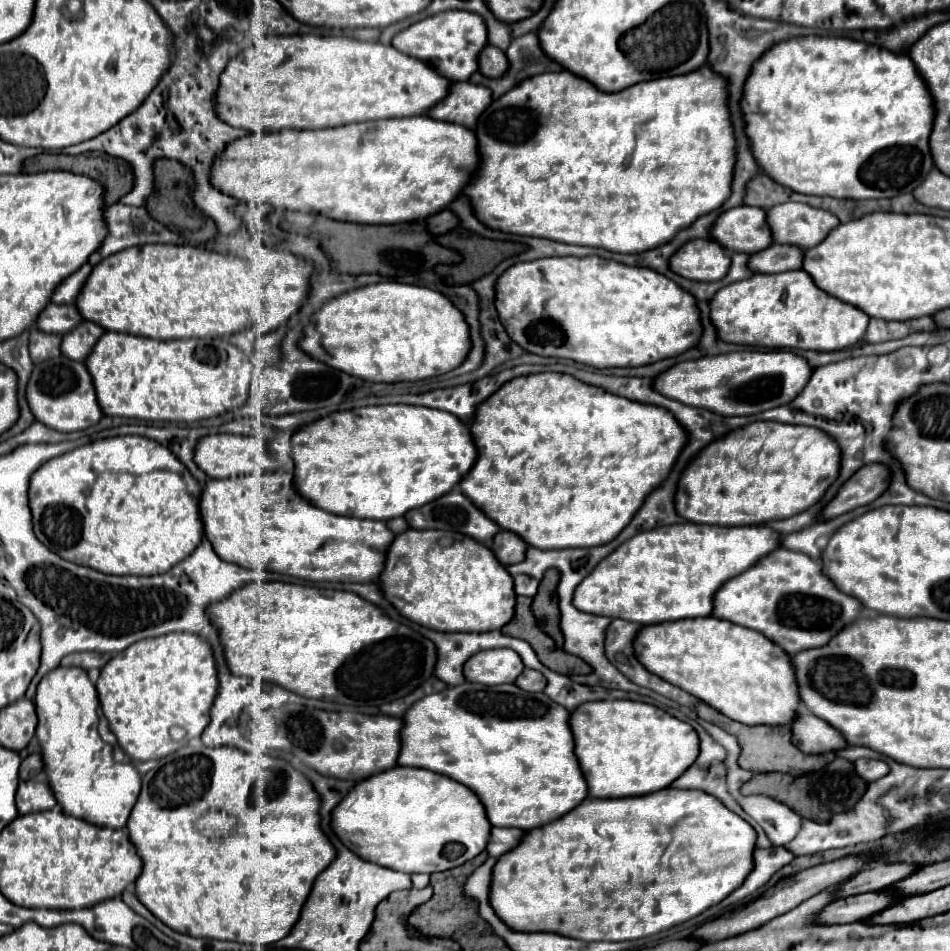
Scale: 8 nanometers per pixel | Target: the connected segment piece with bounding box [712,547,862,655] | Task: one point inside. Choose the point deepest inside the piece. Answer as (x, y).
(787, 597)

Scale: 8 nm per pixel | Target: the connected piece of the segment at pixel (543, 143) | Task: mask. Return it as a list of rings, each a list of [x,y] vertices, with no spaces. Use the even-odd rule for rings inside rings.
[[[704,63],[704,67],[688,75],[636,83],[620,93],[604,93],[584,77],[578,77],[570,71],[534,75],[532,79],[524,79],[524,83],[518,83],[512,91],[504,93],[500,99],[492,101],[482,115],[474,129],[482,155],[480,173],[464,193],[472,199],[472,207],[480,217],[480,221],[504,233],[544,237],[544,239],[572,243],[572,245],[604,247],[614,253],[644,253],[668,243],[676,233],[688,229],[698,217],[718,209],[720,203],[724,203],[732,193],[732,179],[734,179],[734,165],[736,165],[736,139],[734,139],[734,129],[728,111],[728,81],[716,75],[716,71],[708,67],[708,63]]]

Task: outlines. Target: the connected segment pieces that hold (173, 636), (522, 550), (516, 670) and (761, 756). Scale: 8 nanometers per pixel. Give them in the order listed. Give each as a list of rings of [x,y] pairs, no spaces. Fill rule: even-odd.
[[[168,633],[156,639],[144,639],[140,643],[134,643],[132,647],[124,649],[116,657],[112,657],[96,681],[98,699],[104,717],[110,723],[112,733],[118,737],[120,747],[124,753],[128,753],[134,761],[148,761],[148,759],[160,759],[172,751],[176,751],[184,741],[200,737],[204,727],[208,725],[208,711],[216,699],[218,691],[218,669],[216,659],[212,653],[212,647],[200,639],[200,635],[192,633]],[[180,725],[186,729],[184,741],[174,741],[170,737],[170,727]]]
[[[498,531],[498,535],[492,541],[492,551],[502,565],[522,563],[526,559],[526,549],[528,545],[512,531]]]
[[[488,649],[472,655],[464,663],[464,677],[470,683],[514,683],[516,677],[524,671],[520,655],[512,649]]]
[[[706,703],[696,705],[696,713],[700,719],[714,723],[718,727],[722,727],[726,733],[734,735],[742,747],[742,755],[738,759],[738,763],[752,771],[754,775],[758,773],[788,773],[792,777],[802,777],[804,773],[812,773],[818,771],[820,767],[826,767],[828,763],[832,763],[832,759],[836,757],[834,753],[824,753],[824,755],[806,755],[802,753],[794,743],[792,743],[792,733],[790,727],[768,727],[768,725],[756,725],[756,727],[748,727],[748,725],[740,725],[732,719],[728,719],[726,715],[722,715],[720,711],[712,709]]]

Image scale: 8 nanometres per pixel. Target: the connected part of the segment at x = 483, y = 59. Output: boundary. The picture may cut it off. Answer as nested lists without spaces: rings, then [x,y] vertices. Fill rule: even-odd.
[[[486,45],[478,57],[478,65],[480,65],[478,69],[484,77],[500,77],[508,69],[508,59],[506,59],[504,51],[500,51],[498,47]]]

